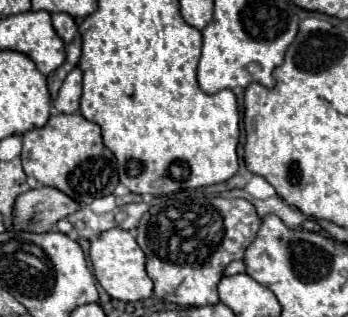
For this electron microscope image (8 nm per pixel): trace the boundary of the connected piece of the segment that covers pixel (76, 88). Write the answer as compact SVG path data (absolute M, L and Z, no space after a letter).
M76 66L64 80L58 98L54 100L54 108L60 114L76 114L82 96L82 70Z

